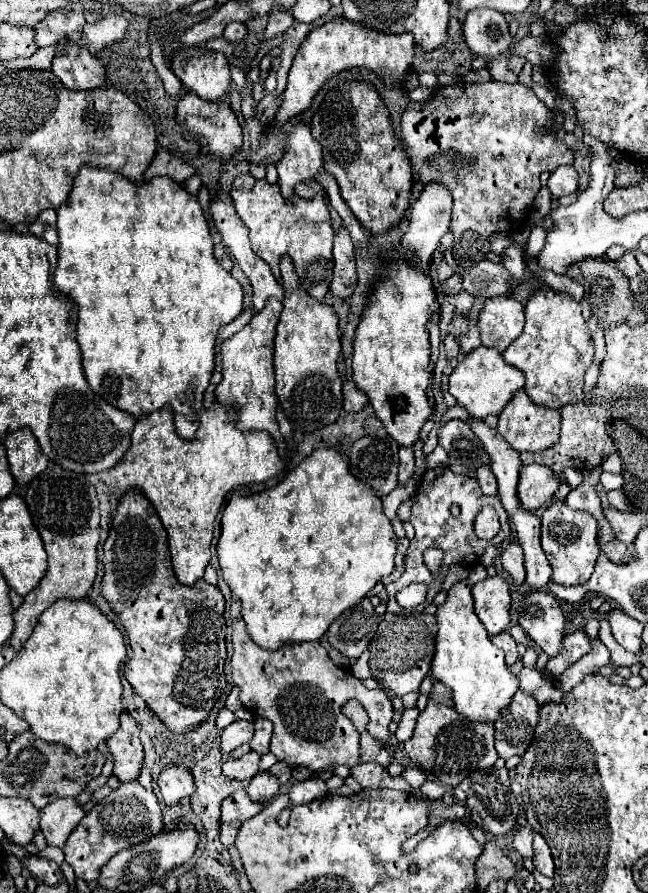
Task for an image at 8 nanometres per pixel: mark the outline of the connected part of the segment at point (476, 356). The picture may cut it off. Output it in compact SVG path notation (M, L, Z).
M478 347L458 363L458 367L450 375L450 395L456 399L460 407L468 411L472 419L486 419L488 415L500 415L506 403L514 397L518 389L524 385L524 375L516 367L508 365L496 349Z

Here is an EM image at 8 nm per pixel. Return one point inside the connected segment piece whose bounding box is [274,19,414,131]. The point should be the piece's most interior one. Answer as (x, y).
(338, 45)

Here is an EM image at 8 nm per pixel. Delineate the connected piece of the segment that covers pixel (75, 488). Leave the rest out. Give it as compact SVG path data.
M54 465L52 469L38 475L34 483L26 487L24 501L44 541L44 549L48 553L48 571L46 577L40 581L40 585L32 589L24 597L22 605L14 611L16 627L10 637L10 645L16 651L16 655L22 651L24 641L28 641L28 637L32 635L34 625L46 607L50 607L60 597L78 601L88 595L98 571L96 545L100 535L98 497L94 487L86 481L86 475L82 473L66 471L60 465Z

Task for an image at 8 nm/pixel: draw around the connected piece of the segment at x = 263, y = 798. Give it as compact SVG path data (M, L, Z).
M262 771L256 777L250 779L250 783L246 785L246 793L250 799L254 799L256 803L266 805L270 799L274 799L274 795L278 795L280 785L278 779L274 779L274 775Z

